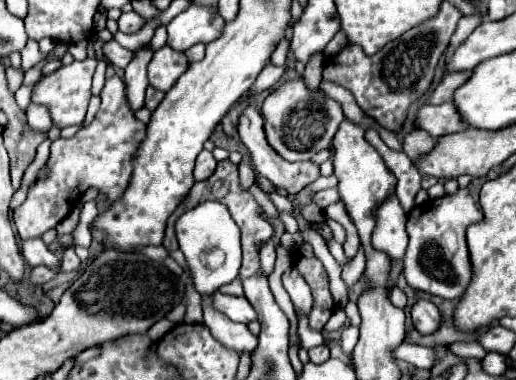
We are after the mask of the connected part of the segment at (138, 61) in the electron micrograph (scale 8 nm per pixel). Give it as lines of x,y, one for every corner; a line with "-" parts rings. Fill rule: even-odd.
144,44
142,48
134,50
132,62
126,66
124,82
126,82
126,96
132,106
132,110
138,110
144,106
144,92
148,88
148,78
146,78
146,66
152,60
152,48

